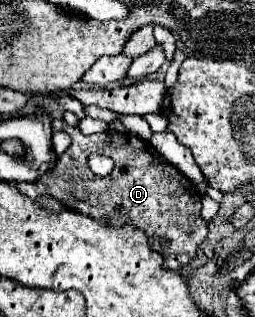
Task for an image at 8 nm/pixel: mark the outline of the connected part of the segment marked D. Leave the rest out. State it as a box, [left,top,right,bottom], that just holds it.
[18,120,208,270]

